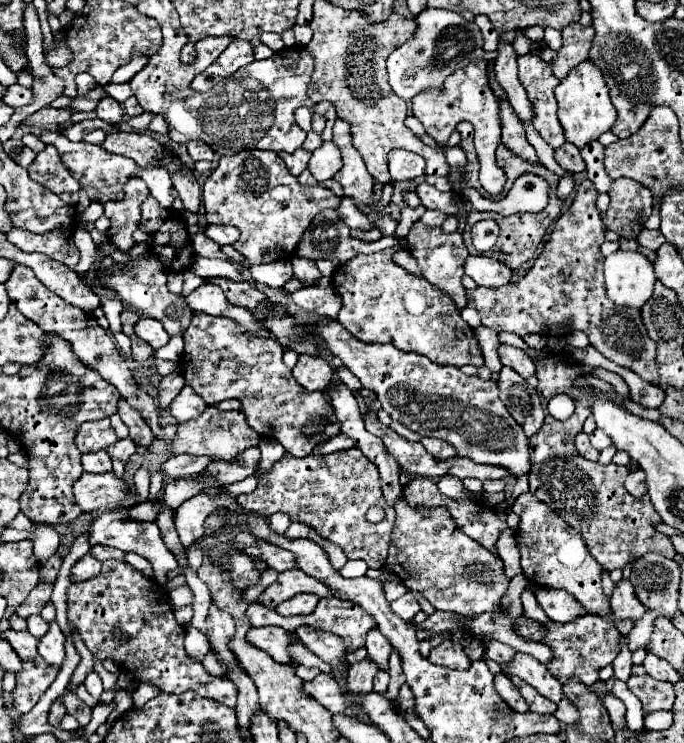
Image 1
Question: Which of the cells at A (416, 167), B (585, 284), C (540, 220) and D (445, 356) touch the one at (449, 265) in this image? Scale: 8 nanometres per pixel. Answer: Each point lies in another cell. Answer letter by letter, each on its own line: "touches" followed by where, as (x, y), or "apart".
A: apart
B: touches (466, 298)
C: touches (465, 243)
D: touches (441, 291)

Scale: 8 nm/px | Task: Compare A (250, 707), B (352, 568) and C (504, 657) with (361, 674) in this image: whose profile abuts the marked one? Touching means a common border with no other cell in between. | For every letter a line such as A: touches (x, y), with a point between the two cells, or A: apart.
A: apart
B: apart
C: apart

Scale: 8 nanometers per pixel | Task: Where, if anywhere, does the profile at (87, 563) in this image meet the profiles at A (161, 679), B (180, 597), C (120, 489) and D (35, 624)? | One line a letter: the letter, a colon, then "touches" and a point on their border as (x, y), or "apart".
A: touches (91, 577)
B: apart
C: apart
D: apart

